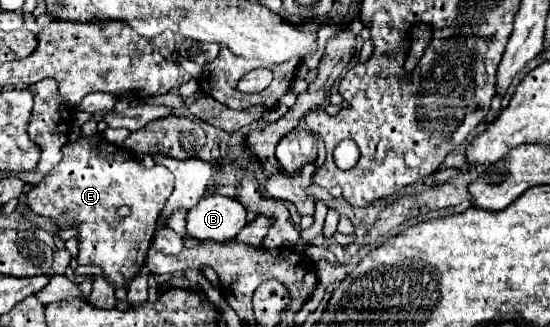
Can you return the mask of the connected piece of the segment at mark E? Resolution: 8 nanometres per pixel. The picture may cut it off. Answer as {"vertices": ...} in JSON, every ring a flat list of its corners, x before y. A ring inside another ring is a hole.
{"vertices":[[97,135,97,137,91,137,91,139,81,137,77,141,69,141,63,147,61,163,55,165,41,179,41,183,37,183,33,187,33,191,29,191,27,203,37,215,53,219,63,229,77,223,79,225,77,263,101,267,105,279,115,289,119,289,119,287,127,289,145,263,151,239,153,239,153,233,155,233,155,221,159,217,159,211,163,209,163,203,169,199,171,191,173,191,173,175,171,175,171,171,167,171,167,167,157,163,153,169,139,169,137,163,135,163,135,157,127,149,117,147,113,143,107,143,101,135],[121,205,127,205,131,209,129,217,121,217,117,213,117,209]]}

